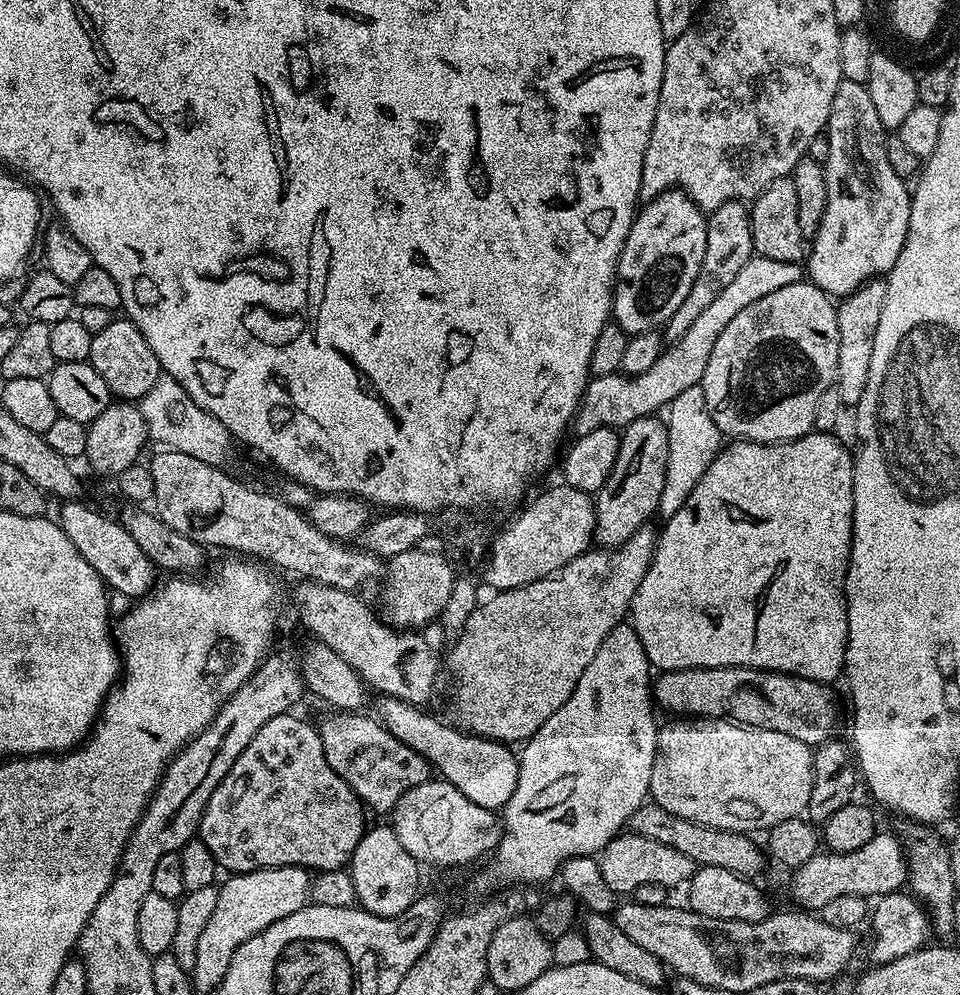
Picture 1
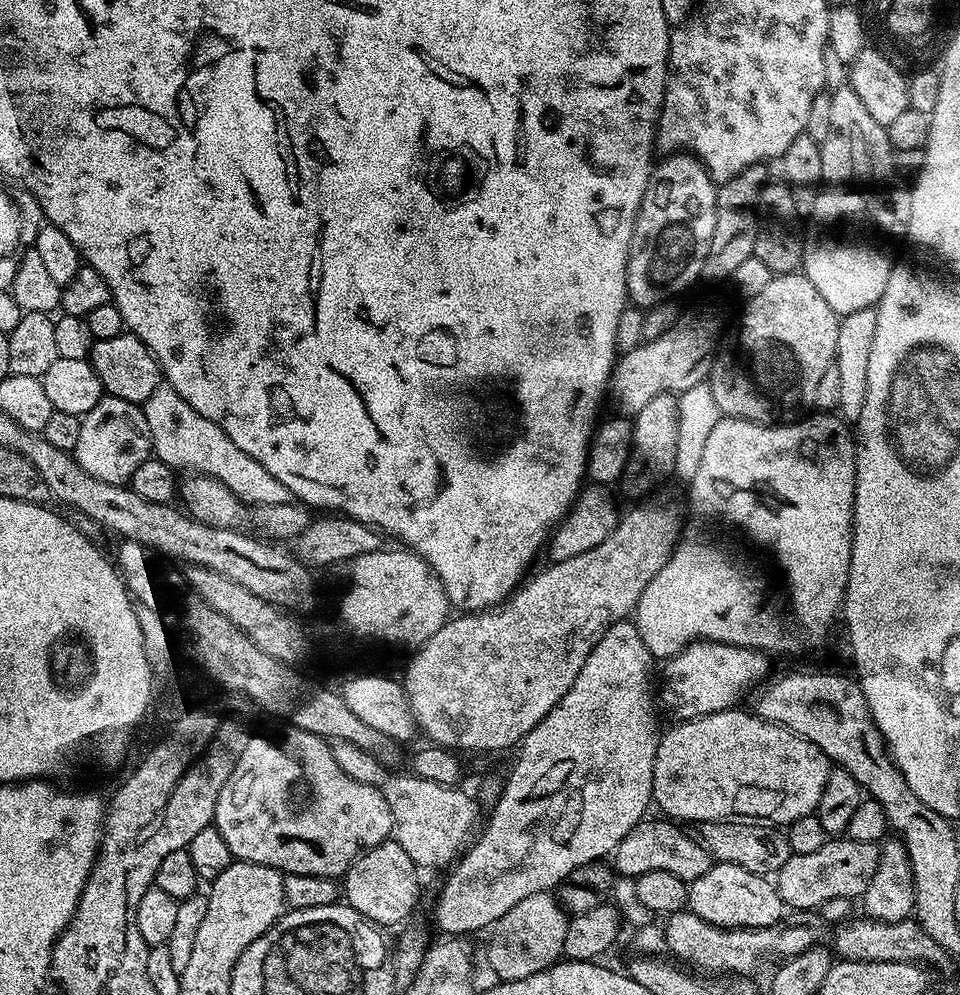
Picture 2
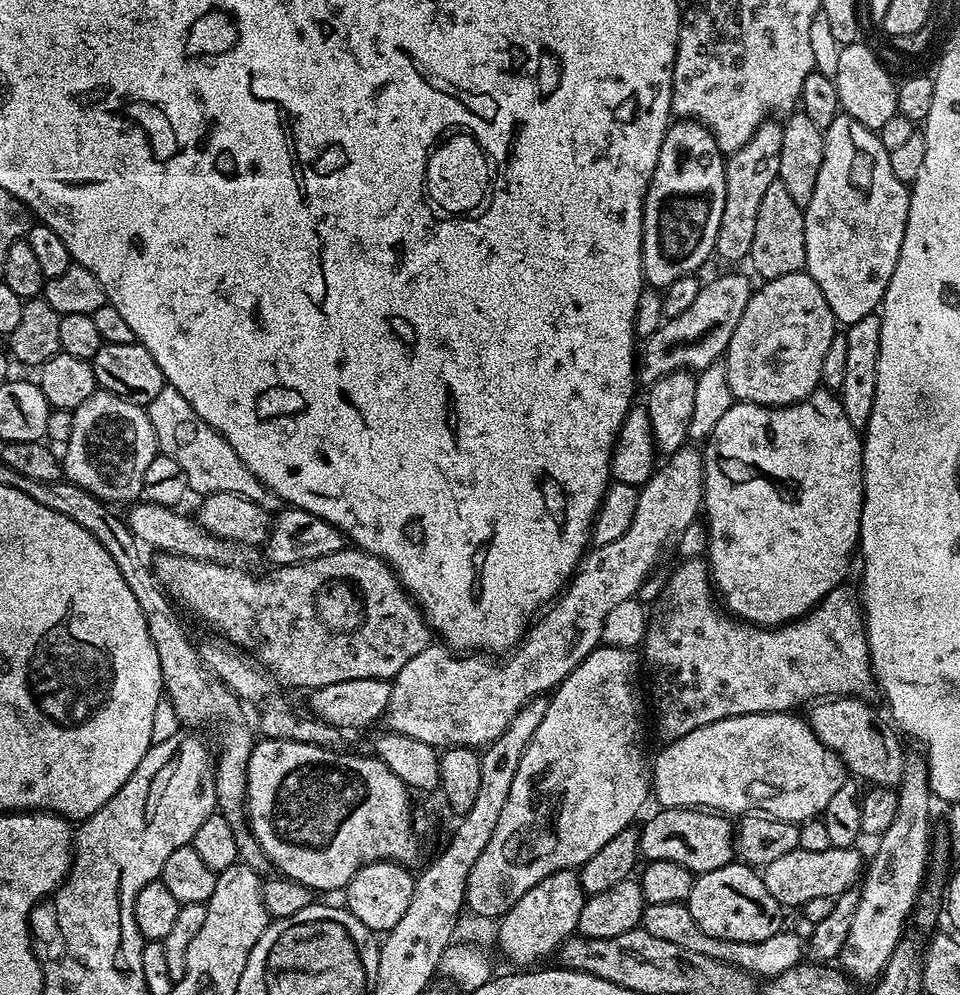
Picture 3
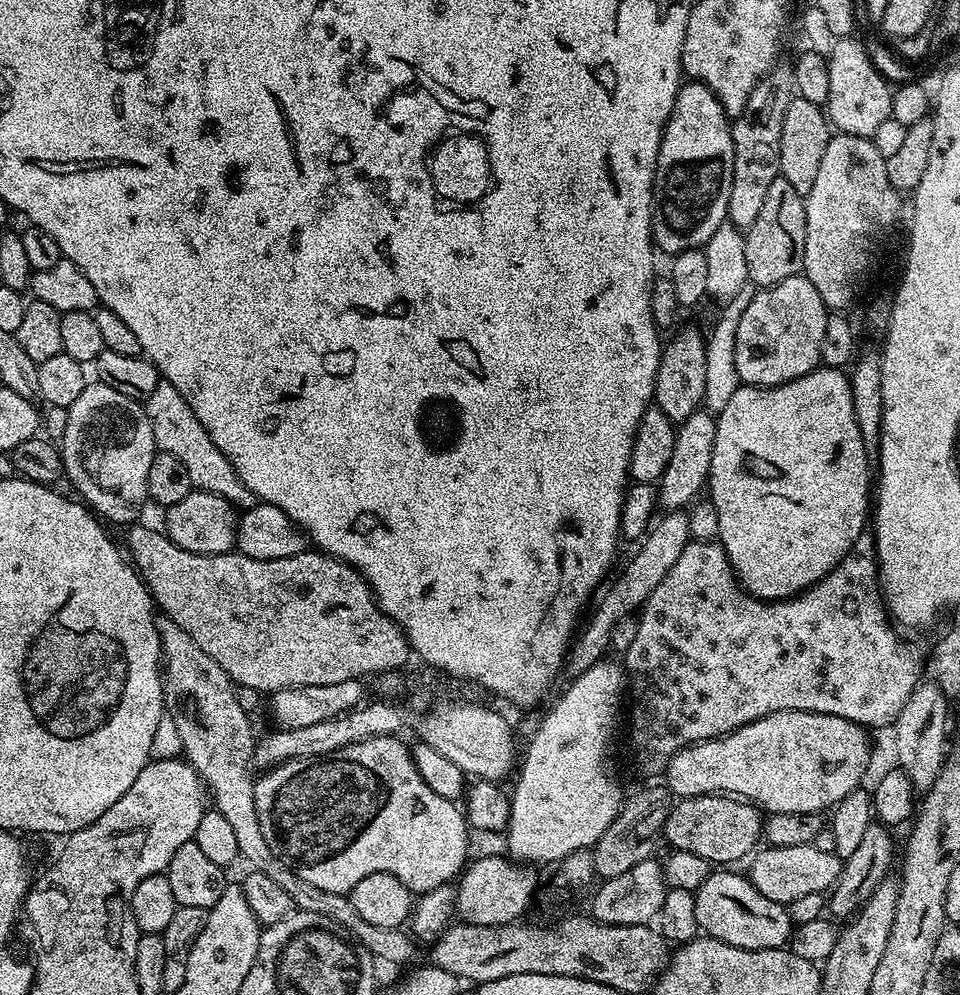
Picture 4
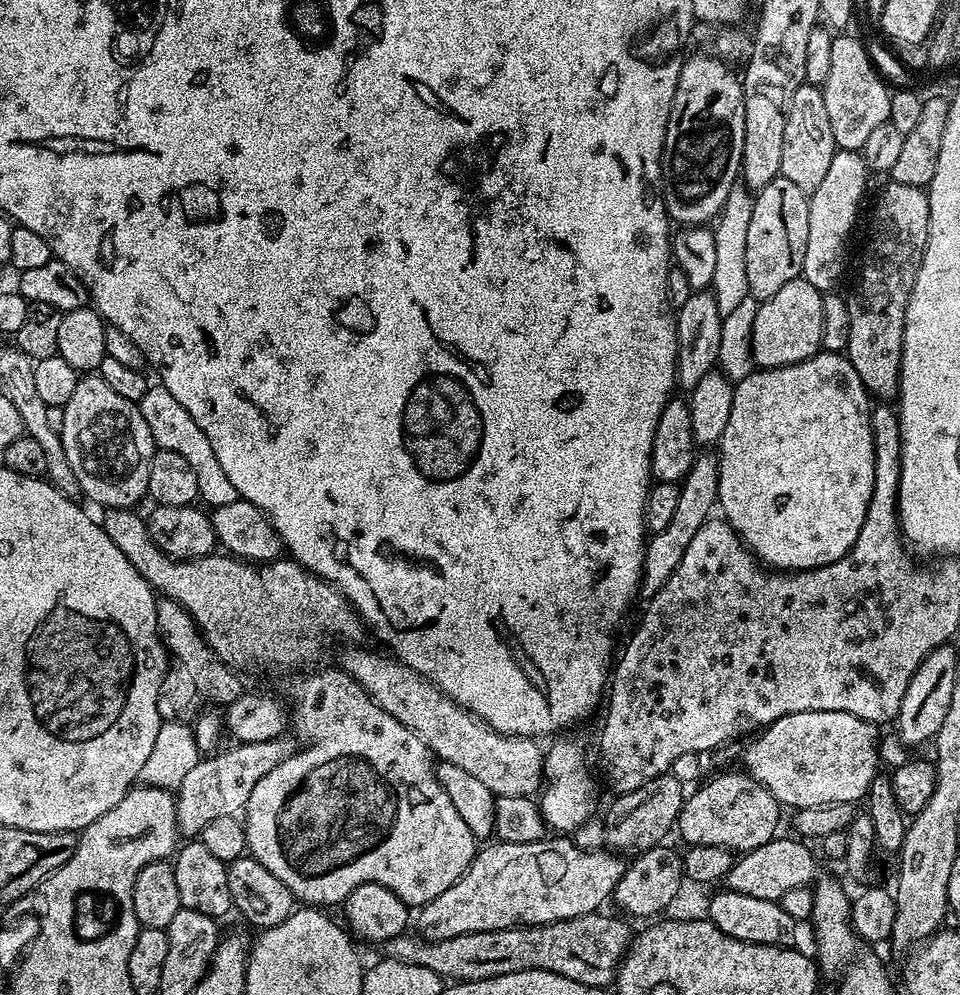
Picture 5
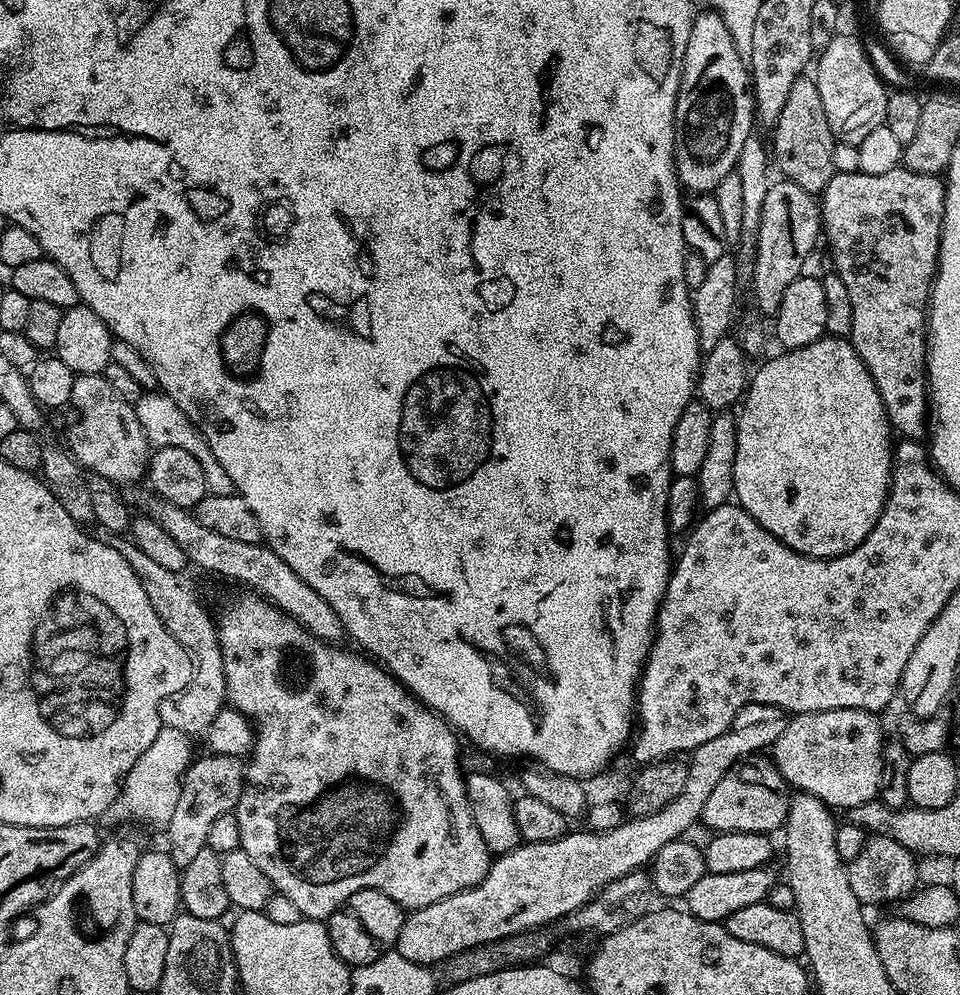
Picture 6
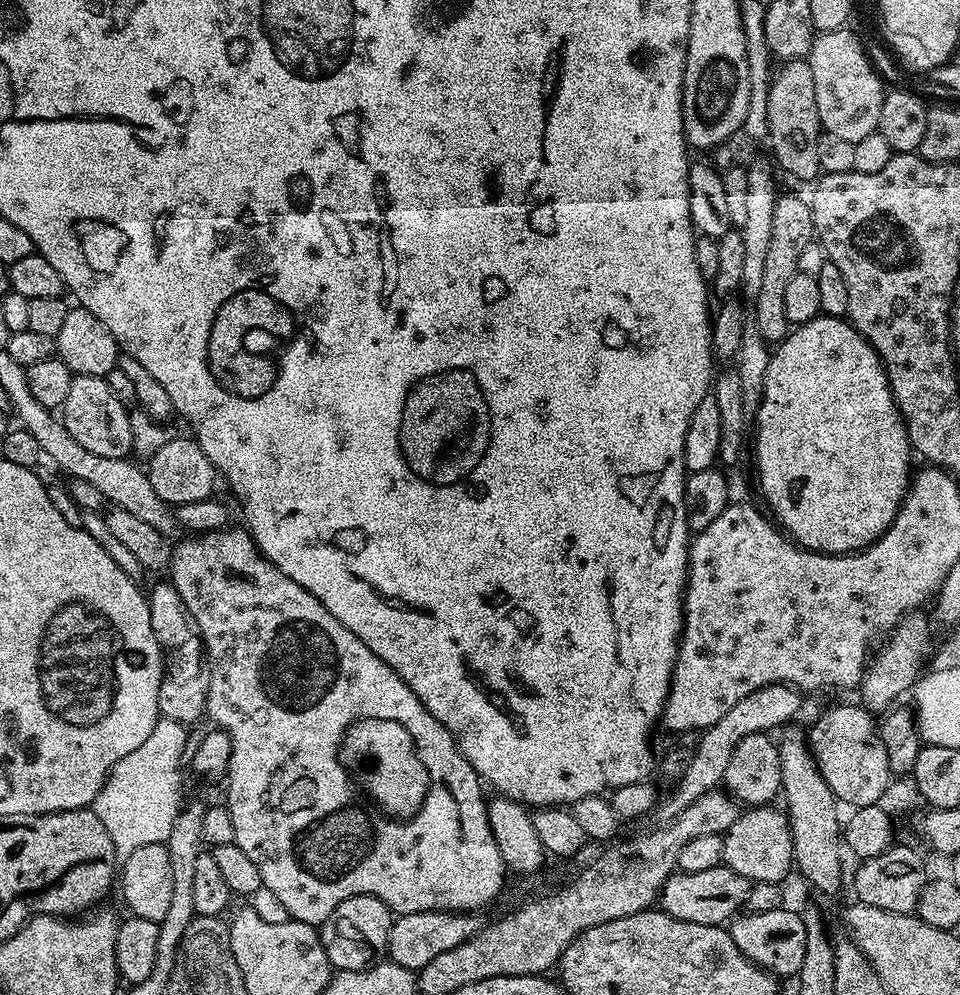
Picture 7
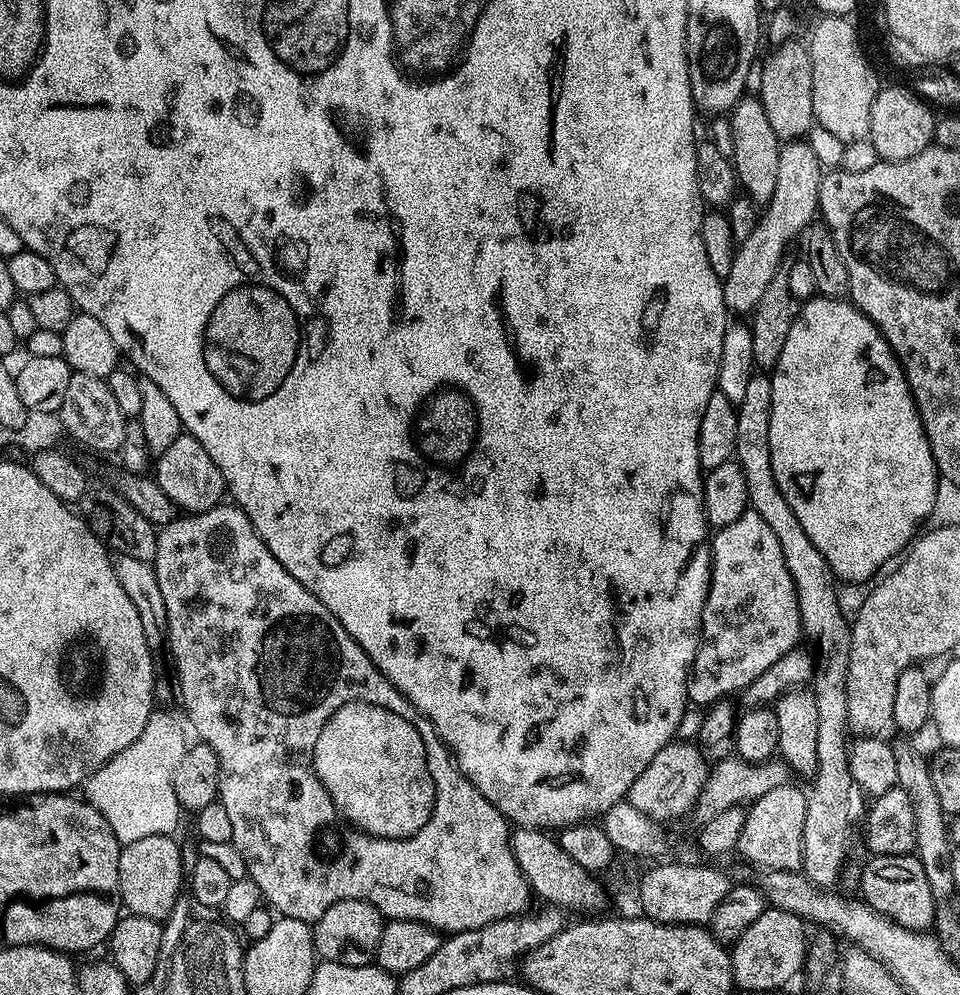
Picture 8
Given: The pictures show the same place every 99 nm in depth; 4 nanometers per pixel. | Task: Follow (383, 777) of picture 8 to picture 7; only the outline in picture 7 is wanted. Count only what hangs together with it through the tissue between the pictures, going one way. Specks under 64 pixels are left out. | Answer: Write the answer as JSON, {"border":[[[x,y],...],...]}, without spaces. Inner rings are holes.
{"border":[[[370,716],[356,721],[344,735],[339,756],[355,783],[368,791],[367,799],[379,811],[392,818],[407,818],[415,816],[424,805],[428,793],[428,771],[414,742],[397,720]]]}

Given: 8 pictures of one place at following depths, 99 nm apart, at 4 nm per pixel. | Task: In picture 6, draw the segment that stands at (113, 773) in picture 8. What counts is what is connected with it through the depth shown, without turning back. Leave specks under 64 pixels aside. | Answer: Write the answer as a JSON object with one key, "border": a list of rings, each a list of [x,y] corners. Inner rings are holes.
{"border":[[[161,727],[158,738],[150,742],[150,747],[142,754],[142,758],[138,758],[138,762],[134,762],[132,769],[124,775],[120,795],[111,807],[118,819],[141,820],[160,830],[167,829],[170,817],[174,814],[174,805],[178,803],[180,781],[184,779],[184,773],[194,759],[192,742],[193,737],[182,730]]]}

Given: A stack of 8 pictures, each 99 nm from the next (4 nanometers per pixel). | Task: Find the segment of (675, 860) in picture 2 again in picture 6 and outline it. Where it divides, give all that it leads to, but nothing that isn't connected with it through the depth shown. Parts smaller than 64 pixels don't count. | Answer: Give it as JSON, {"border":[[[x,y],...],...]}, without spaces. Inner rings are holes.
{"border":[[[757,754],[745,758],[736,764],[714,786],[714,794],[706,801],[700,820],[706,827],[718,832],[762,832],[772,834],[772,831],[783,829],[784,820],[788,817],[788,802],[790,785],[782,778],[771,759]]]}

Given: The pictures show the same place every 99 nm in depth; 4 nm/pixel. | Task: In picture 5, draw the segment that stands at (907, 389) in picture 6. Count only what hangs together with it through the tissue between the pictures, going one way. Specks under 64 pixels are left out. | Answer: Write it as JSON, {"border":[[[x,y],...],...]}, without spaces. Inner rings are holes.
{"border":[[[891,182],[885,184],[872,208],[872,233],[864,248],[856,293],[847,297],[850,330],[846,355],[854,370],[858,370],[864,389],[880,402],[891,401],[898,392],[906,306],[926,250],[930,220],[925,189]]]}

